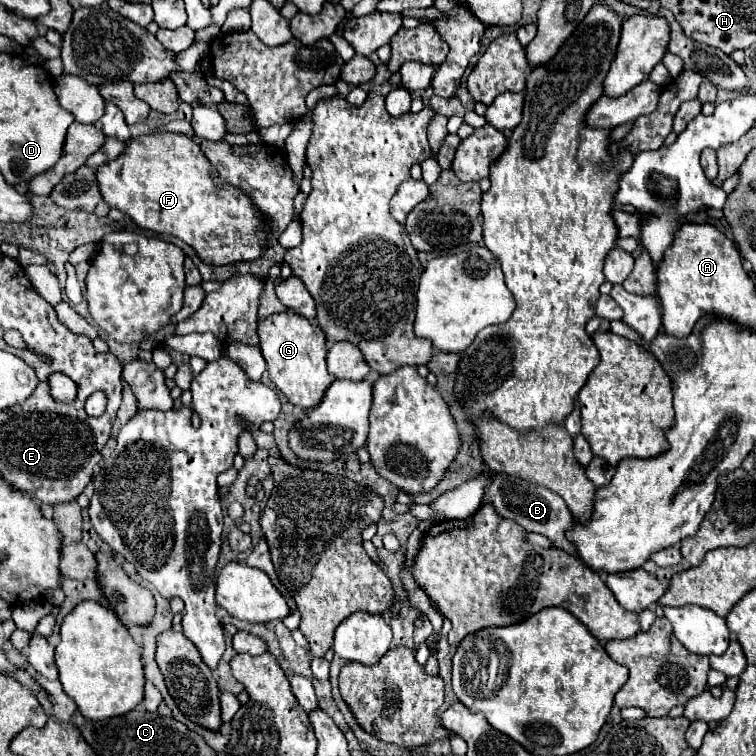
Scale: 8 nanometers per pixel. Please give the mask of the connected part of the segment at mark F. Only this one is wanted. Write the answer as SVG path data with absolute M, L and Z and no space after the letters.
M155 132L125 142L125 152L115 160L109 160L97 168L97 184L103 196L103 202L109 208L117 208L131 220L147 230L159 234L171 234L193 246L193 250L207 264L231 264L241 260L255 260L265 252L267 224L253 208L251 200L233 188L231 184L219 184L211 162L201 152L199 144L183 134Z

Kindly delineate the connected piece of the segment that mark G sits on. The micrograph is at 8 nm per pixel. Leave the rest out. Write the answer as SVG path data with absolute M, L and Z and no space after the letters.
M281 312L259 320L257 332L261 340L259 348L267 362L271 382L287 396L291 404L307 410L315 408L321 402L327 386L335 380L325 368L327 344L323 330L317 328L315 322L305 320L295 312Z

